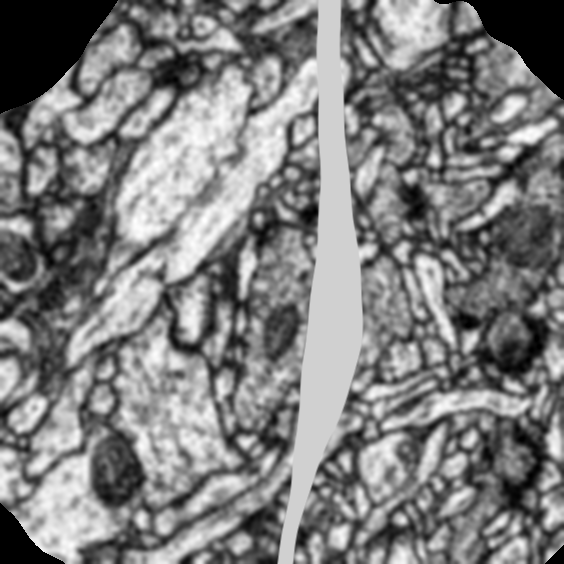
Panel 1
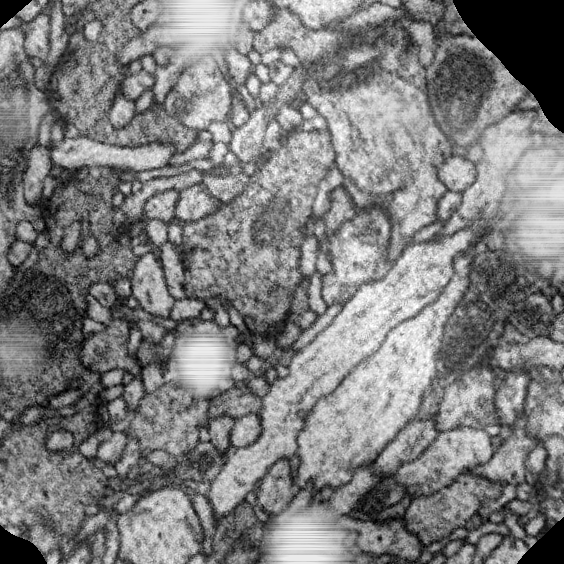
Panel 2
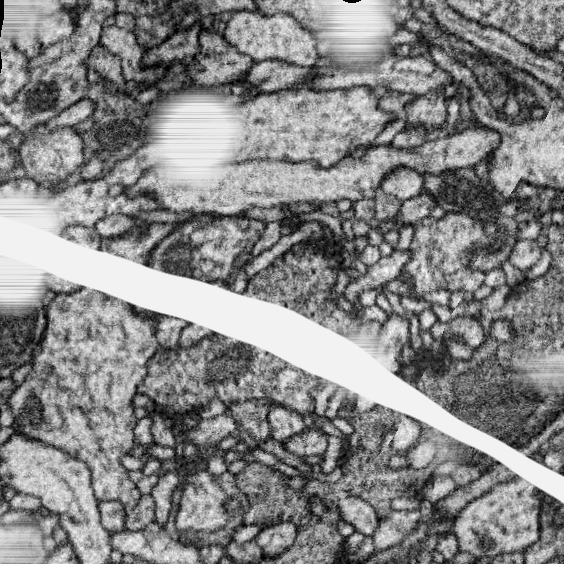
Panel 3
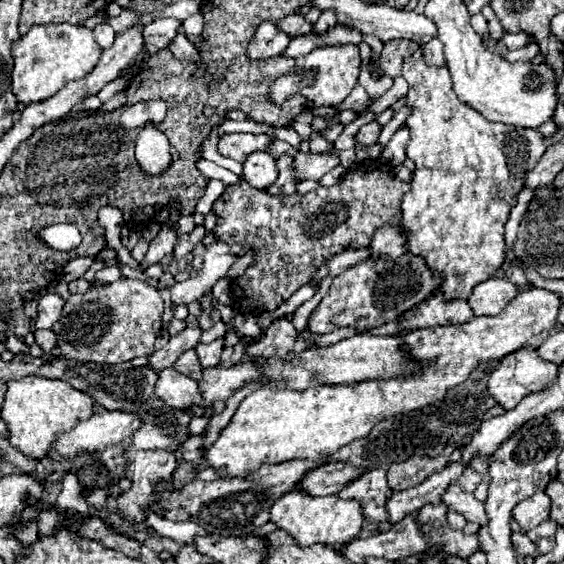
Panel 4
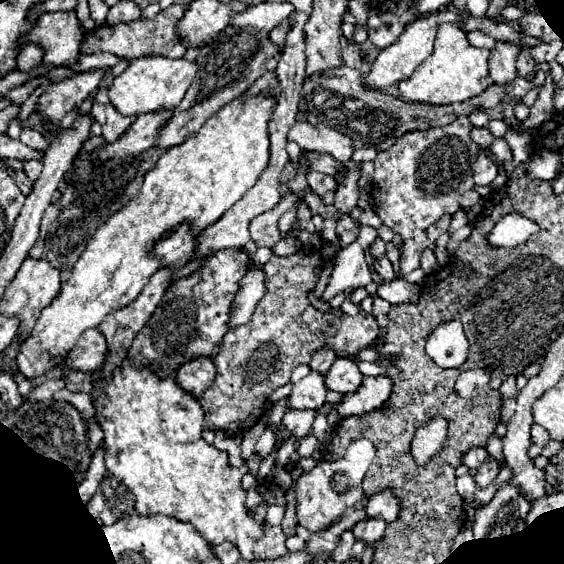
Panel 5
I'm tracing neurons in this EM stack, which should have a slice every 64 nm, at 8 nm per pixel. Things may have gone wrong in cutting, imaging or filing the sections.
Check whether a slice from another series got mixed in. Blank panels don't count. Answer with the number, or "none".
none

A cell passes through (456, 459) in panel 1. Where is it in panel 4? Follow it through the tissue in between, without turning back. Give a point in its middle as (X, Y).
(294, 24)

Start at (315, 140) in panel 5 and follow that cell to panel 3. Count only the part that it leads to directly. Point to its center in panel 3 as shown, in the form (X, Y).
(404, 184)

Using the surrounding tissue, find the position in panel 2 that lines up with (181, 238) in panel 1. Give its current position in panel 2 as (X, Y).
(366, 329)

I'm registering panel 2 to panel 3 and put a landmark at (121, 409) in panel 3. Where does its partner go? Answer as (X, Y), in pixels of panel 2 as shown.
(326, 102)

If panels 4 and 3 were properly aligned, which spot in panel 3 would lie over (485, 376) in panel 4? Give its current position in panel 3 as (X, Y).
(89, 166)

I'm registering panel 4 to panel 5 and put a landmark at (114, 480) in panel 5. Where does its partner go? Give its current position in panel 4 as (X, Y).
(515, 168)

